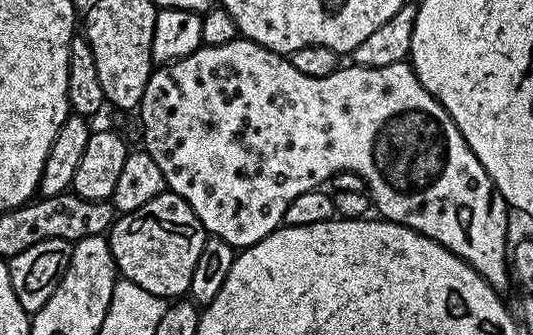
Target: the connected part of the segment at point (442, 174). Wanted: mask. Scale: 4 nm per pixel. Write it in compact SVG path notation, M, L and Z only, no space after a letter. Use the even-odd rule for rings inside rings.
M236 39L221 47L203 45L185 59L173 61L169 65L159 65L152 72L149 83L145 83L143 102L137 110L137 116L143 120L142 148L153 159L153 163L161 167L164 186L170 192L181 195L181 199L185 199L185 203L193 207L197 219L201 219L208 234L220 237L236 250L248 249L250 245L256 245L258 241L269 236L274 229L280 228L283 225L285 207L289 207L289 203L293 203L297 195L305 195L305 191L326 186L336 173L356 173L361 175L374 208L379 208L378 216L382 220L408 225L413 231L441 243L441 247L453 251L453 255L457 255L462 261L468 261L482 275L485 283L489 283L496 291L503 291L503 288L507 284L511 285L513 281L509 272L508 210L502 204L495 205L497 194L491 176L487 174L485 167L481 167L477 155L473 155L461 131L457 131L457 123L453 123L449 111L445 111L445 107L441 107L439 100L429 95L425 87L421 87L414 69L407 61L389 63L389 67L361 67L354 63L348 65L348 69L335 69L333 75L310 77L301 75L301 71L297 71L297 67L293 67L293 63L284 54L274 53L246 39Z

